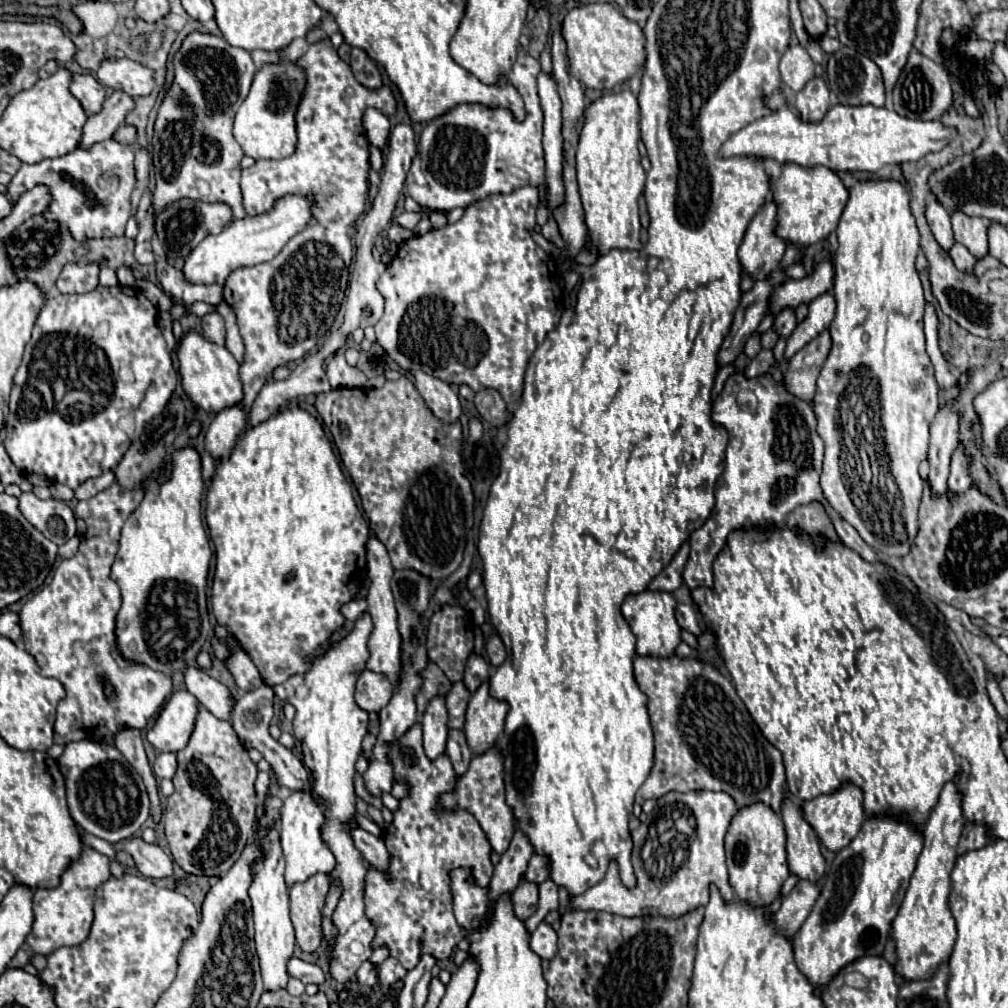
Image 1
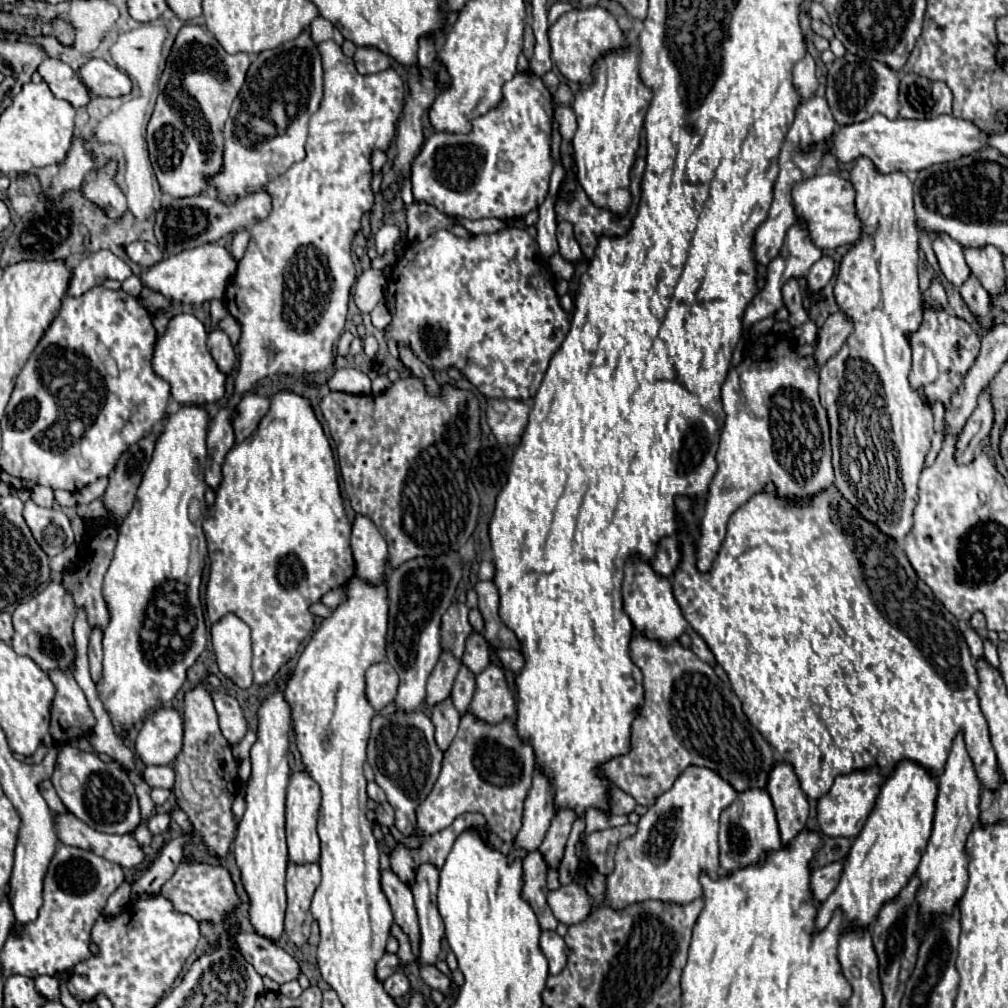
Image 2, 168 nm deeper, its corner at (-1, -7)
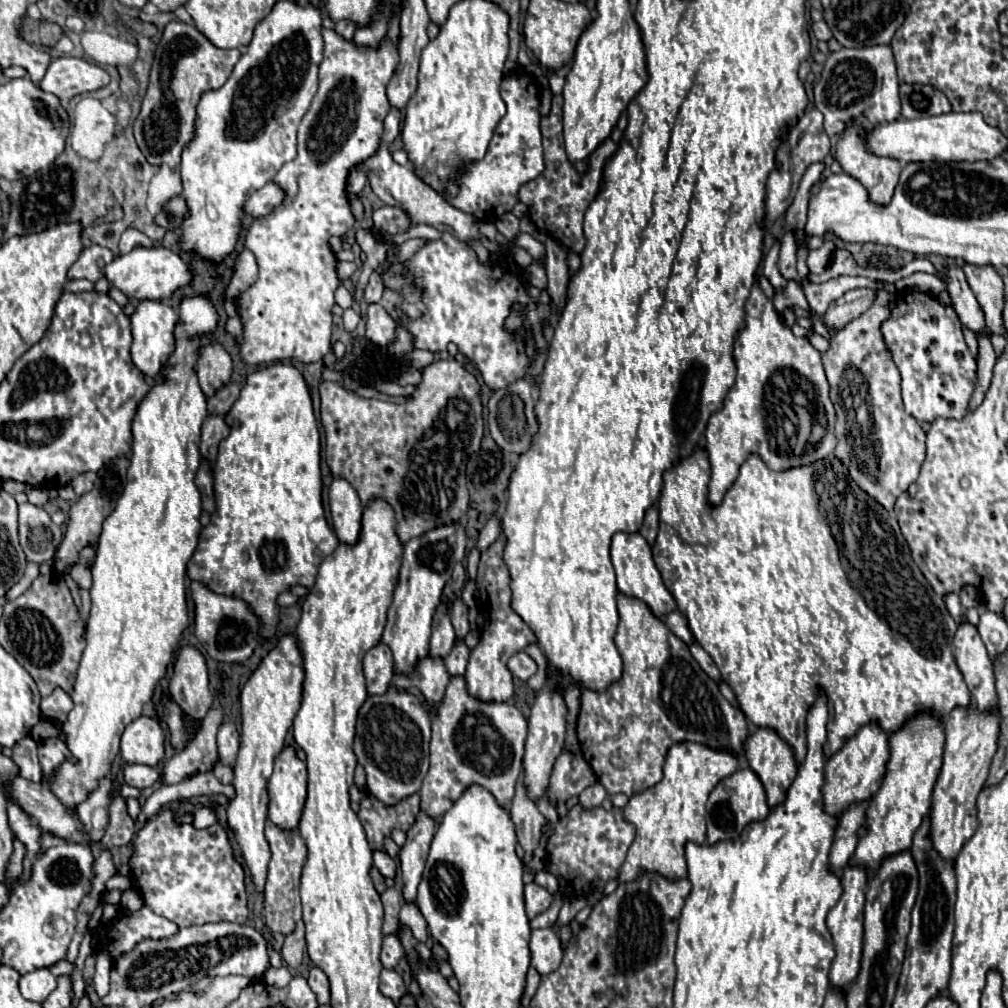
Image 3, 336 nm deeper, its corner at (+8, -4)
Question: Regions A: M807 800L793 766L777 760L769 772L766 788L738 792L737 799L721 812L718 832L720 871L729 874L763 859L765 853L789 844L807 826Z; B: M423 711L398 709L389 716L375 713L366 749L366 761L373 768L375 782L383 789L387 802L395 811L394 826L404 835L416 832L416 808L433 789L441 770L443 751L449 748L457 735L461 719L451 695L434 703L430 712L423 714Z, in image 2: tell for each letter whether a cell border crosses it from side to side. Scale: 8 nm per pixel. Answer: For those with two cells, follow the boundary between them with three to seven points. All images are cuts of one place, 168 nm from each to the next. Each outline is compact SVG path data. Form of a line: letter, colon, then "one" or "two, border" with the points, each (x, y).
A: two, border (766, 788), (775, 810), (782, 844)
B: two, border (429, 712), (430, 720), (434, 725), (434, 740), (442, 751)

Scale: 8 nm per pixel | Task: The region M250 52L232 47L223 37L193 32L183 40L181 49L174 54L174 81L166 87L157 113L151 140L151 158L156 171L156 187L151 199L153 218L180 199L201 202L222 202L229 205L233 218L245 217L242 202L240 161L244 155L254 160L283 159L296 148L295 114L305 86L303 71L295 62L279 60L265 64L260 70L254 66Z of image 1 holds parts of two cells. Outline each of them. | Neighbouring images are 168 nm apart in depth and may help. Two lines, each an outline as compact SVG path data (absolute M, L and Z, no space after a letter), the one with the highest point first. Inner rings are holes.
M193 32L183 40L181 49L174 54L174 81L166 87L162 104L157 113L154 133L151 140L151 158L156 171L156 187L151 199L153 218L180 199L200 200L201 202L222 202L229 205L233 218L245 217L242 202L240 161L244 149L234 139L233 123L241 103L248 97L257 68L250 57L250 52L239 47L232 47L223 37Z
M281 59L257 70L248 97L238 108L233 123L234 139L246 156L268 160L283 159L293 153L297 143L295 114L304 86L304 73L295 62Z

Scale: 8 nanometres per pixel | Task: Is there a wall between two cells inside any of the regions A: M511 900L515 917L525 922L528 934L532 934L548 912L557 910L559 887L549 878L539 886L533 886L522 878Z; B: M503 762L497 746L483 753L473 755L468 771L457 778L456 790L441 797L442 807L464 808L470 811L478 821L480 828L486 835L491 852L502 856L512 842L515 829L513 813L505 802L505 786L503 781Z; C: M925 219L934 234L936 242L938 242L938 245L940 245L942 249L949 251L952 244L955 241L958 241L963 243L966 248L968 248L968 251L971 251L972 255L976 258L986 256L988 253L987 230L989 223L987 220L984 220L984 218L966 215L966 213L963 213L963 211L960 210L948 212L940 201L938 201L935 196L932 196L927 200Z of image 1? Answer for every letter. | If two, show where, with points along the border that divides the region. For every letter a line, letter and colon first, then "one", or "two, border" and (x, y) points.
A: two, border (539, 886), (536, 911), (524, 921)
B: one
C: two, border (950, 212), (950, 226), (955, 240)

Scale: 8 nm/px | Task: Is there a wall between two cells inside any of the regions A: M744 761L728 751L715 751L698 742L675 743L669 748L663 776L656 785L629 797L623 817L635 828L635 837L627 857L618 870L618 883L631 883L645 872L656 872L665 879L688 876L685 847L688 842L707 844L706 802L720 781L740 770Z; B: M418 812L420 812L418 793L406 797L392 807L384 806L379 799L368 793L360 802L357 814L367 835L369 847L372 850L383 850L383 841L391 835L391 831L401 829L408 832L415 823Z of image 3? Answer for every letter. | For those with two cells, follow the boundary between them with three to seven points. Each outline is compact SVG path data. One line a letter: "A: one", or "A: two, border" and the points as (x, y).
A: one
B: one

